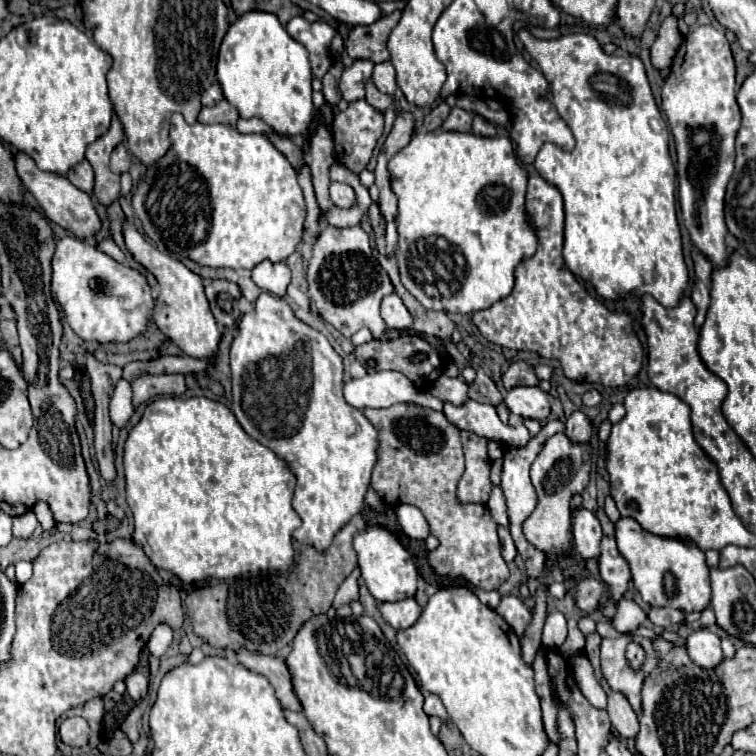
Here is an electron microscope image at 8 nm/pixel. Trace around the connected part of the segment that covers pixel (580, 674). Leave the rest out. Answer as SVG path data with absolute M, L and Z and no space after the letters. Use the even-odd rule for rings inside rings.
M576 652L570 658L570 666L572 666L572 672L574 672L576 684L582 690L582 694L588 698L588 702L596 708L606 708L606 692L598 684L590 660L582 652Z

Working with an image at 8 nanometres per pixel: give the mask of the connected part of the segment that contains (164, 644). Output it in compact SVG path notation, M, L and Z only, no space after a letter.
M166 624L156 626L156 630L152 632L152 636L148 640L150 654L156 656L156 658L160 658L160 656L164 656L164 652L168 650L170 644L172 644L172 628L166 626Z

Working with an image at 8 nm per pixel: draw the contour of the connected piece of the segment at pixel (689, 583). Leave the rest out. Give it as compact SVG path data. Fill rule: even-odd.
M620 518L616 524L616 542L620 554L628 560L632 570L632 582L642 600L650 606L672 606L684 612L704 610L710 604L710 576L704 552L684 540L662 538L646 532L636 520Z

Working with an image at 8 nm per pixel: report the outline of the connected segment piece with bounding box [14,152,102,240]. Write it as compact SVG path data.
M18 152L18 154L14 156L14 160L16 160L18 178L20 178L22 184L34 194L34 198L36 198L38 204L42 206L42 210L44 210L44 214L46 214L48 220L60 224L62 228L66 228L68 232L72 232L74 236L84 238L84 240L88 240L88 238L92 238L92 236L96 236L96 234L100 232L102 222L100 222L100 218L98 218L98 212L96 212L96 208L94 208L94 202L92 202L90 194L78 190L66 176L58 176L58 174L40 170L40 168L34 164L34 160L30 160L30 156L26 156L26 154L22 154L22 152Z

